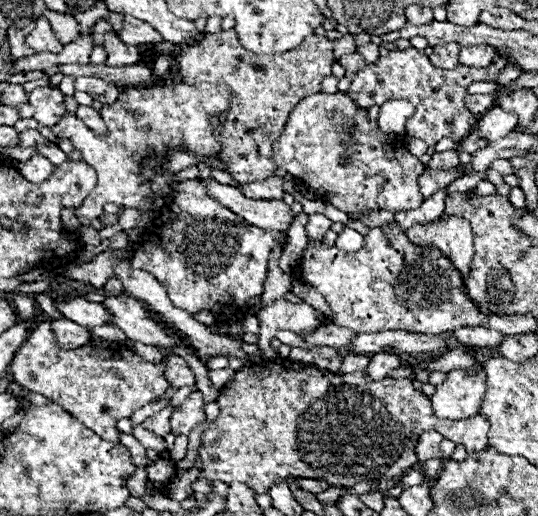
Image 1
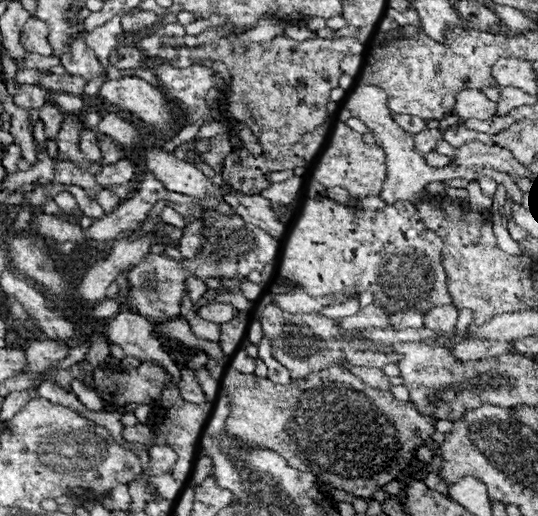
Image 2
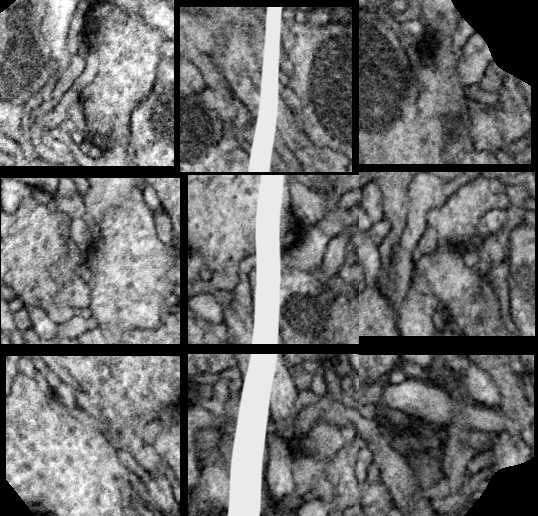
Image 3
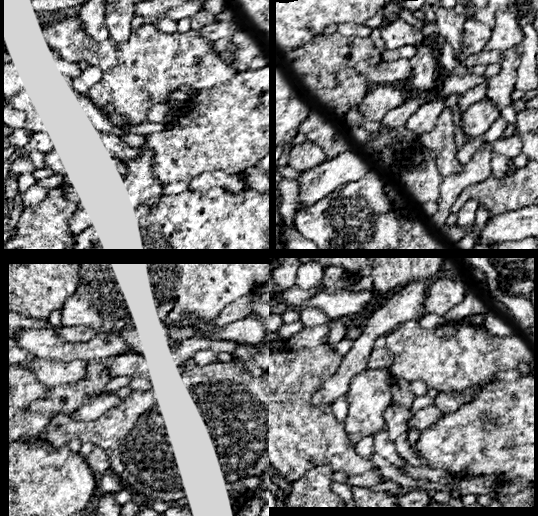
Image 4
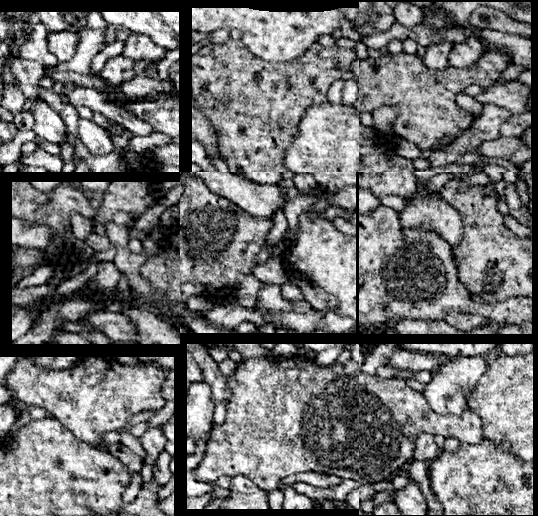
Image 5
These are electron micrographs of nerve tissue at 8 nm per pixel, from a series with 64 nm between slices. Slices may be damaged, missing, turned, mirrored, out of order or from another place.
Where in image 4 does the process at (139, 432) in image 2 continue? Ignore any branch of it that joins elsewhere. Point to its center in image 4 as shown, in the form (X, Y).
(427, 416)

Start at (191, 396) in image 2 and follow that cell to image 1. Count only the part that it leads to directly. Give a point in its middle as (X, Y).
(177, 375)

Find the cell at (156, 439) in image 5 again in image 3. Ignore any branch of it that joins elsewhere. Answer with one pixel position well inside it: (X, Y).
(492, 221)

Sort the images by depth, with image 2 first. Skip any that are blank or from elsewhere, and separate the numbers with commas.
2, 3, 4, 5, 1

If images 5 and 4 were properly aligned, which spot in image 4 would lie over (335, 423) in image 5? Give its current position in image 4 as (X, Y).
(237, 427)

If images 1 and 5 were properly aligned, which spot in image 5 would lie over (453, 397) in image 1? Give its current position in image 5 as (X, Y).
(447, 395)

